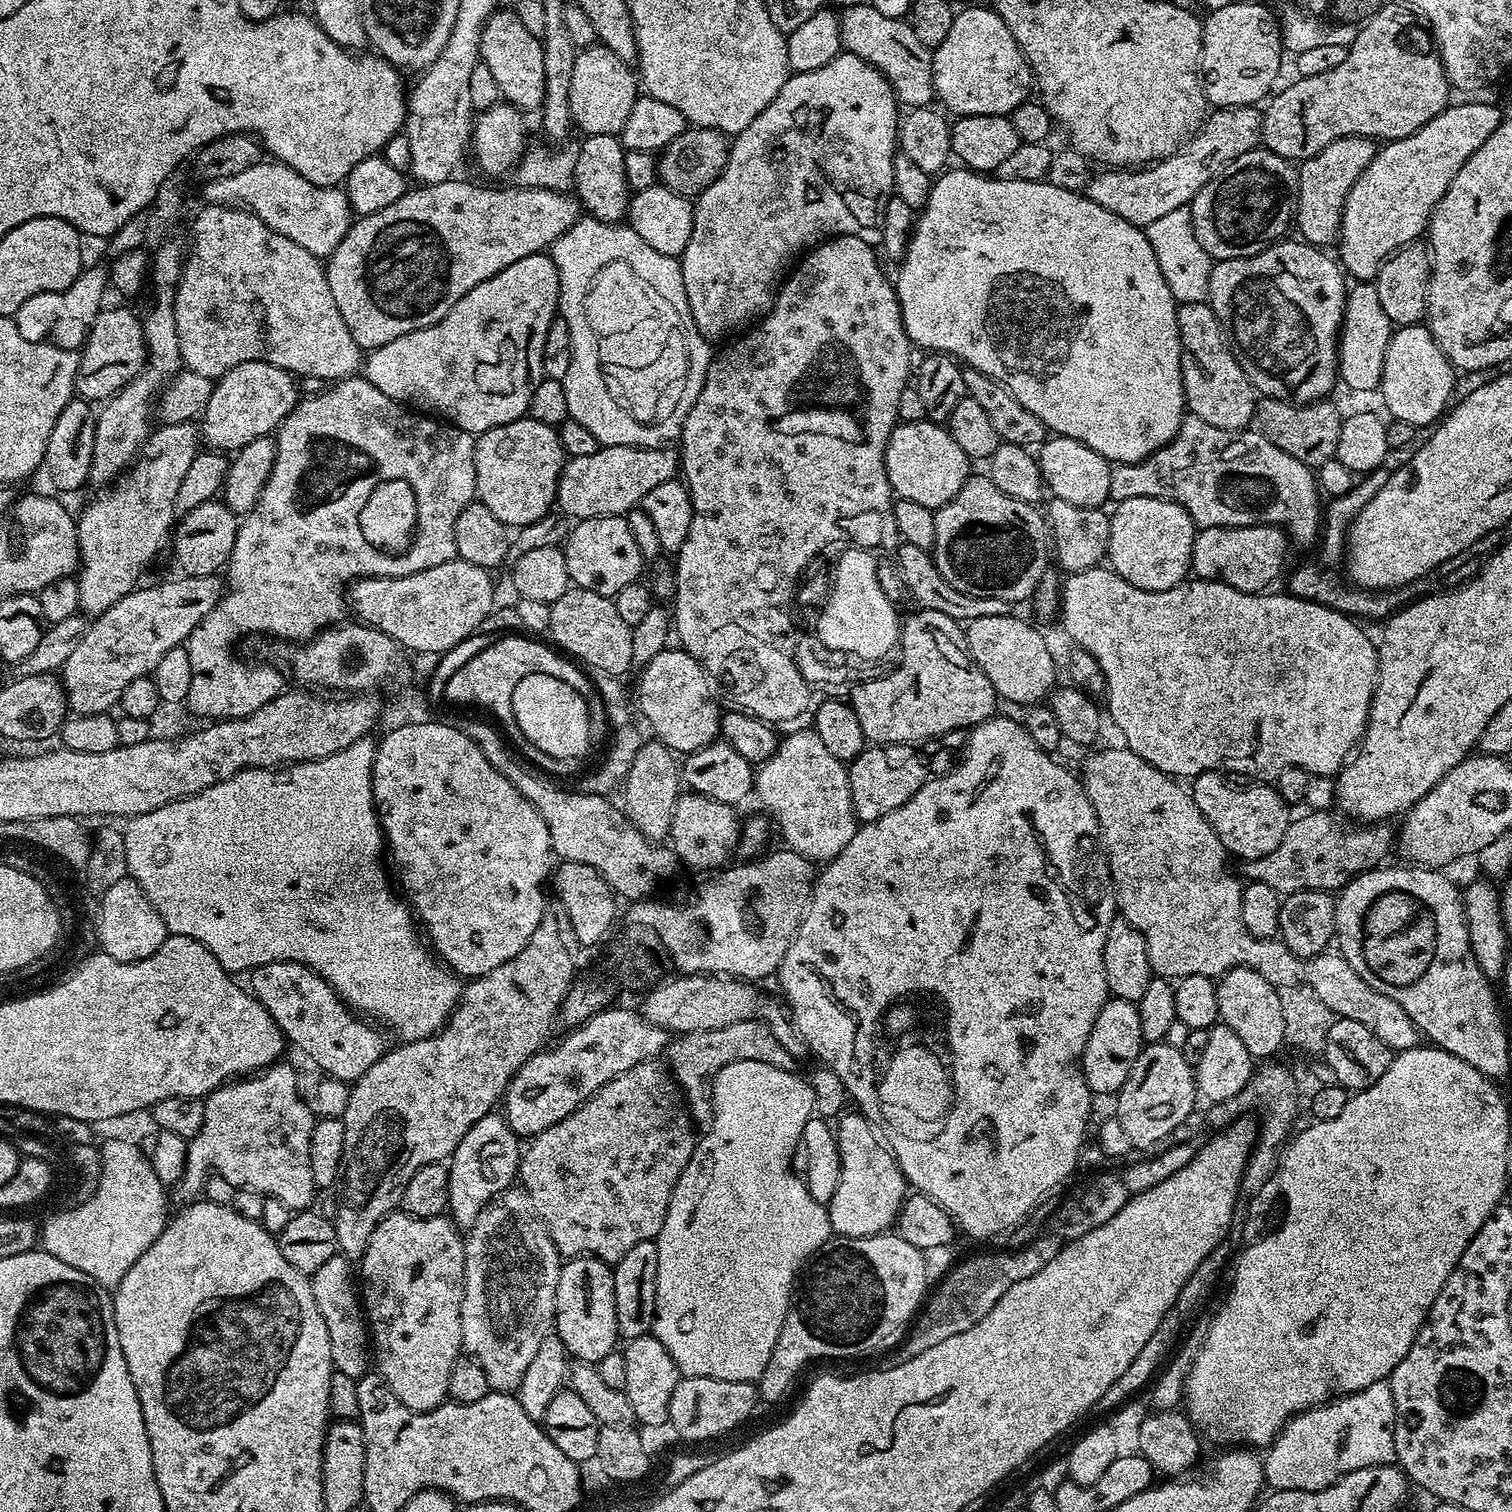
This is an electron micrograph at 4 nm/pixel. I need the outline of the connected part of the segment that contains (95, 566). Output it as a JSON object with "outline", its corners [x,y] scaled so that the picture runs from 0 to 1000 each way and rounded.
{"outline":[[[123,278],[120,280],[116,280],[108,280],[106,281],[106,284],[103,284],[96,292],[96,298],[98,299],[104,299],[103,300],[101,300],[99,302],[97,302],[95,303],[92,302],[87,308],[87,310],[84,312],[84,313],[79,317],[74,322],[75,324],[72,325],[71,328],[67,328],[62,331],[61,331],[51,342],[50,347],[50,355],[52,358],[52,368],[53,368],[53,375],[52,376],[52,379],[50,381],[50,384],[52,388],[52,399],[54,404],[58,407],[64,408],[66,406],[69,405],[70,403],[73,402],[75,399],[75,398],[78,398],[78,397],[83,394],[83,392],[87,392],[89,388],[91,387],[91,384],[94,378],[94,377],[99,372],[102,368],[106,364],[108,360],[110,359],[112,354],[113,354],[114,348],[116,345],[116,341],[115,337],[115,330],[116,327],[118,327],[118,319],[120,319],[121,314],[123,313],[124,309],[126,306],[128,306],[128,303],[129,303],[130,300],[132,298],[132,288],[132,284],[126,279]]]}

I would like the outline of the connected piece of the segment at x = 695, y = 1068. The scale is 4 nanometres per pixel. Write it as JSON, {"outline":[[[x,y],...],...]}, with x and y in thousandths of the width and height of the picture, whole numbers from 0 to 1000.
{"outline":[[[489,675],[478,679],[475,681],[454,683],[442,687],[440,703],[444,708],[444,712],[450,718],[454,728],[455,736],[461,747],[470,747],[472,739],[471,719],[475,708],[478,708],[478,705],[480,705],[483,702],[489,701],[507,702],[521,709],[526,709],[528,706],[526,705],[527,699],[521,696],[520,692],[517,692],[517,689],[515,689],[515,687],[512,687],[512,684],[509,684],[509,681],[503,675]]]}

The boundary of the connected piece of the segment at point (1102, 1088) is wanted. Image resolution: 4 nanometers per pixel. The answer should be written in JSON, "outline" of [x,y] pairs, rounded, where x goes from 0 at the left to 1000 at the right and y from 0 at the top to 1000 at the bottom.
{"outline":[[[737,660],[730,663],[726,673],[724,673],[721,687],[718,687],[718,694],[714,700],[714,706],[717,708],[720,720],[726,726],[735,726],[740,722],[745,713],[747,713],[747,708],[757,690],[753,666],[748,661]]]}

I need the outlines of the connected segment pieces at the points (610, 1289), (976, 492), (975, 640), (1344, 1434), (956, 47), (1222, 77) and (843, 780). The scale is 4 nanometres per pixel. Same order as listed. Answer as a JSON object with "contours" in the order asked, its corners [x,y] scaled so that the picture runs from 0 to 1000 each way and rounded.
{"contours":[[[[384,831],[375,834],[370,839],[369,853],[368,854],[368,875],[367,883],[374,890],[376,897],[387,902],[396,902],[401,896],[408,894],[407,867],[406,866],[406,845],[405,839],[393,831]]],[[[643,313],[641,314],[640,317],[636,321],[636,324],[634,324],[634,327],[631,327],[631,329],[628,332],[626,332],[622,336],[618,337],[618,340],[618,361],[615,363],[615,367],[619,371],[619,376],[623,380],[623,382],[626,382],[626,385],[628,385],[628,388],[631,388],[631,390],[636,390],[639,393],[644,393],[649,396],[657,394],[667,398],[671,398],[671,397],[679,397],[682,395],[683,390],[687,388],[687,385],[690,382],[694,373],[694,354],[692,351],[691,342],[689,341],[687,335],[676,332],[673,329],[668,329],[665,327],[663,327],[657,321],[657,319],[653,313],[648,313],[648,315]]],[[[671,406],[640,411],[638,425],[643,437],[655,448],[655,454],[657,454],[662,464],[682,467],[692,464],[699,454],[698,437],[690,419]]],[[[912,913],[901,919],[894,921],[892,923],[884,923],[871,931],[865,931],[855,937],[849,945],[838,956],[835,961],[836,981],[841,985],[874,985],[882,980],[887,979],[896,972],[901,972],[905,970],[919,968],[923,965],[922,959],[922,922],[918,913]]],[[[653,4],[638,6],[636,5],[633,7],[631,17],[628,17],[628,22],[626,22],[626,26],[616,34],[616,54],[619,60],[618,65],[622,66],[628,75],[632,74],[633,77],[647,75],[667,77],[674,69],[681,65],[684,58],[683,45],[677,38],[677,34],[673,30],[664,13]]],[[[810,3],[803,6],[796,11],[794,22],[792,44],[796,65],[804,71],[833,69],[833,66],[835,67],[842,60],[841,55],[847,48],[847,34],[848,19],[840,6],[833,3]]],[[[536,481],[532,481],[530,484],[524,484],[521,487],[519,486],[511,501],[499,509],[499,526],[503,528],[503,533],[506,534],[503,535],[509,540],[510,544],[516,547],[516,550],[521,558],[519,559],[538,570],[547,570],[555,565],[560,557],[565,554],[567,547],[562,528],[562,517],[559,503],[551,503],[549,496],[546,496],[544,491],[544,488],[541,488],[541,485]]]]}

